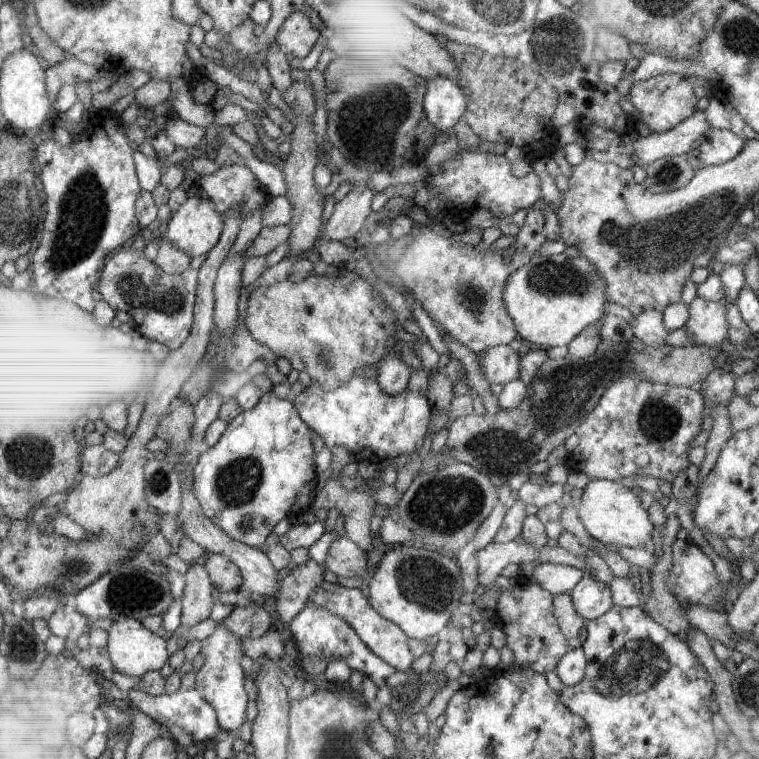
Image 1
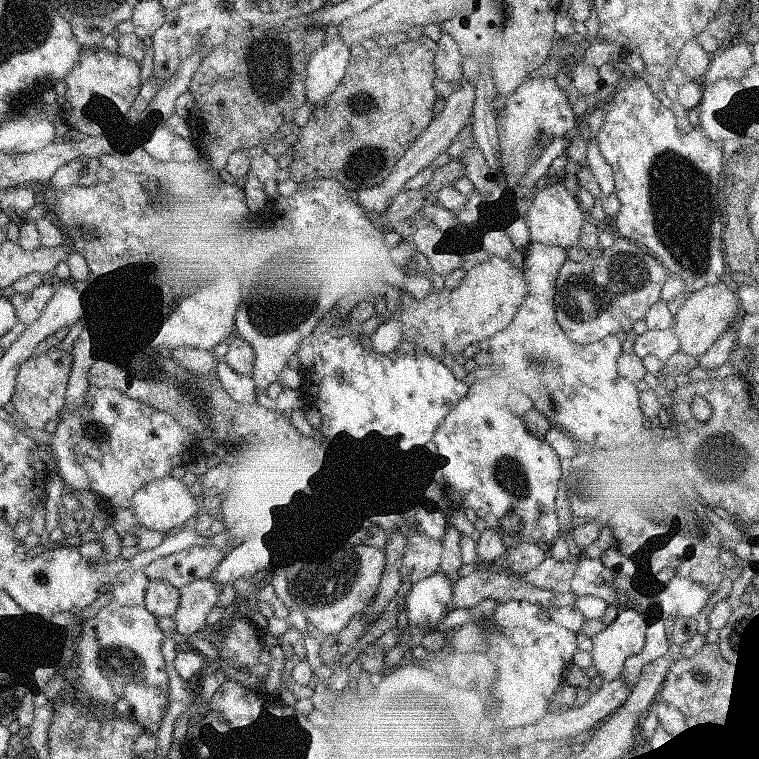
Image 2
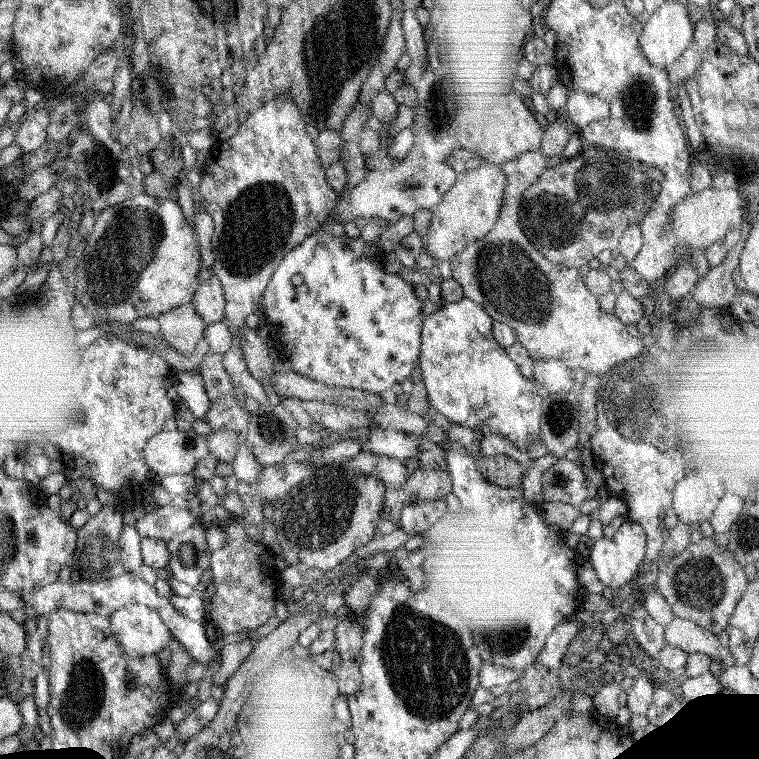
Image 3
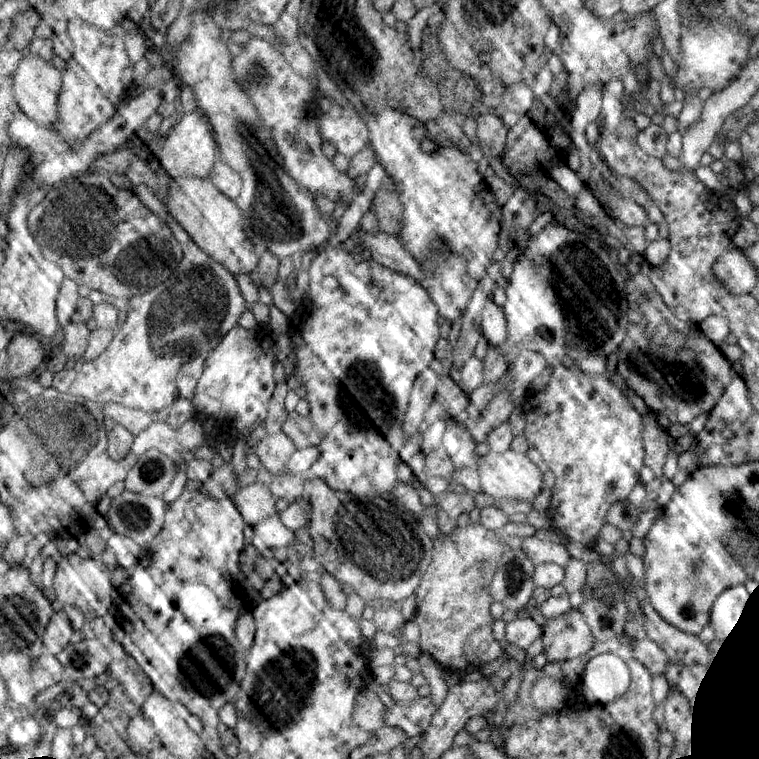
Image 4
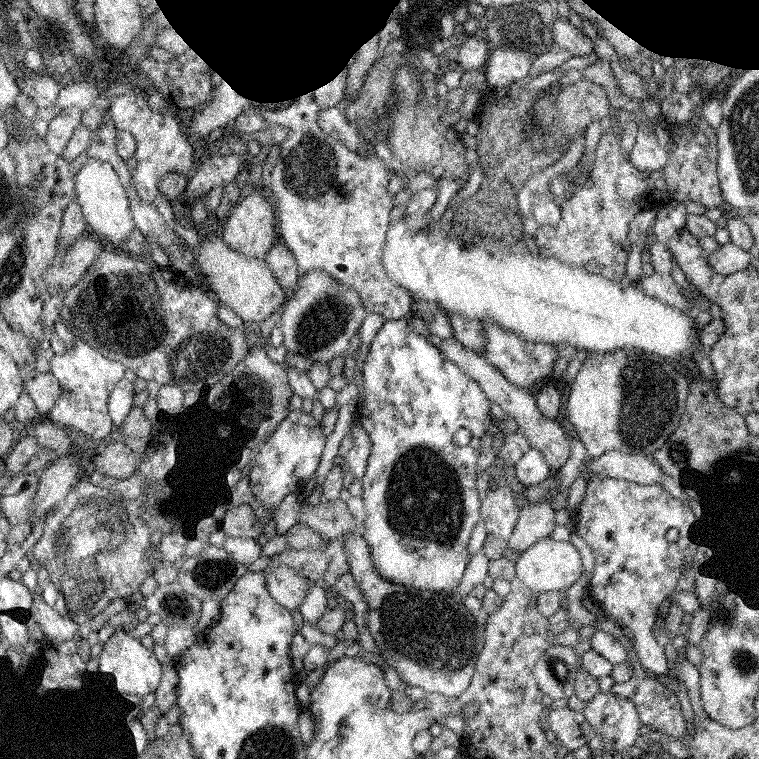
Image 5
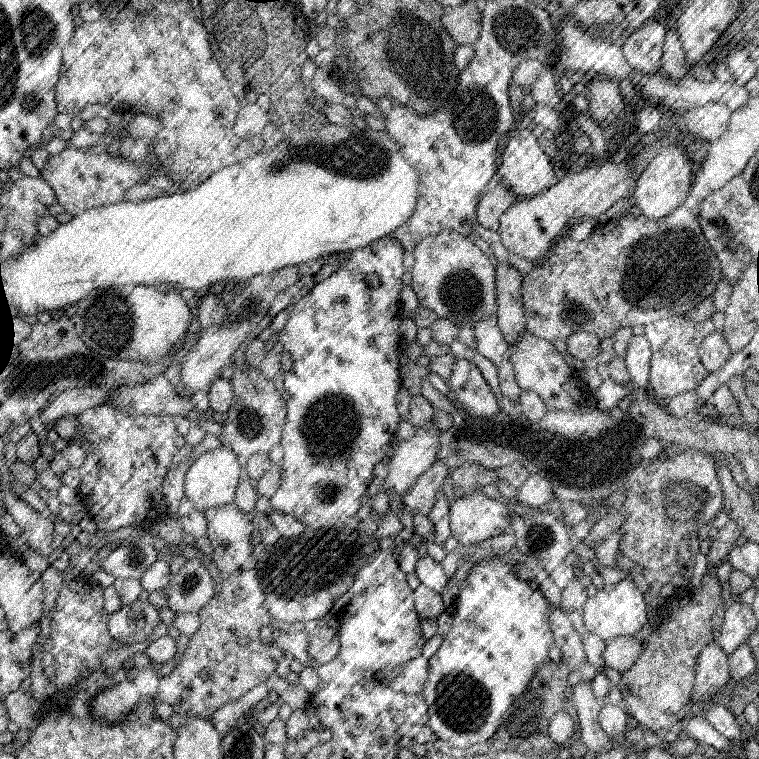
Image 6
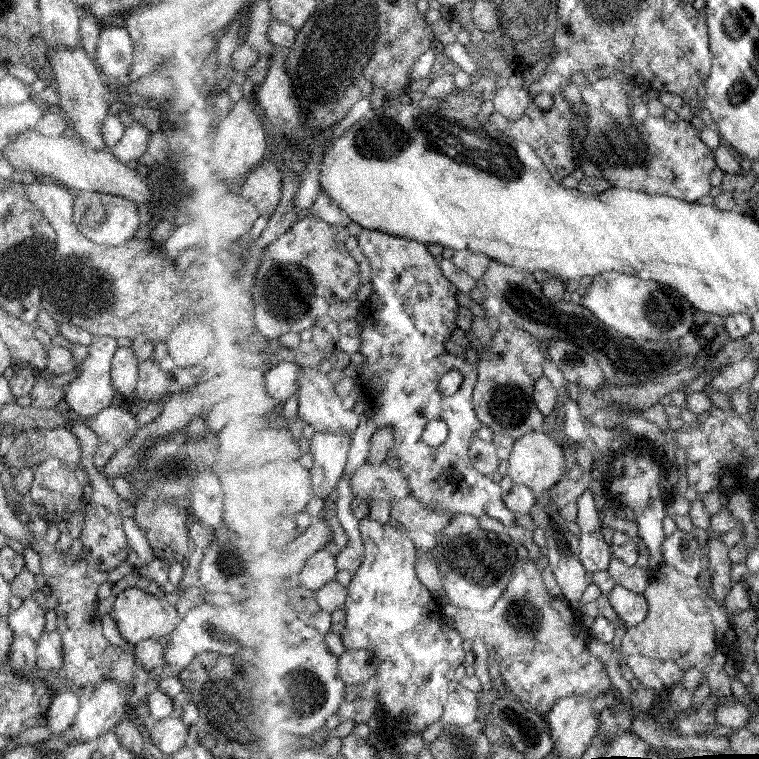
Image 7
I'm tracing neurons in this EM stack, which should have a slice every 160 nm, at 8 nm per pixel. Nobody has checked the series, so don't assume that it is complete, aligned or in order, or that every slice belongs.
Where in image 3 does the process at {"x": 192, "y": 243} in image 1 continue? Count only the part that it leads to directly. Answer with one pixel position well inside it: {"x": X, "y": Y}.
{"x": 510, "y": 130}

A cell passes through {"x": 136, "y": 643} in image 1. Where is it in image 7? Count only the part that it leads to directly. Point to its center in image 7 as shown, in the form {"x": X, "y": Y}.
{"x": 138, "y": 616}

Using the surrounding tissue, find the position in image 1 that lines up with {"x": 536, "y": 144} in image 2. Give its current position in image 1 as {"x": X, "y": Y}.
{"x": 222, "y": 144}

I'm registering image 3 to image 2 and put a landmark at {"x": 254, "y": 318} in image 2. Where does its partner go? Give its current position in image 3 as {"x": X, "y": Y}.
{"x": 229, "y": 267}

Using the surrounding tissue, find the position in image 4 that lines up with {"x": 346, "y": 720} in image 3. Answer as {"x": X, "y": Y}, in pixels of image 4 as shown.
{"x": 357, "y": 752}

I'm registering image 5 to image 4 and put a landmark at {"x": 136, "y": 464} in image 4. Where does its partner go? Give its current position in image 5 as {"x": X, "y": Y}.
{"x": 184, "y": 556}

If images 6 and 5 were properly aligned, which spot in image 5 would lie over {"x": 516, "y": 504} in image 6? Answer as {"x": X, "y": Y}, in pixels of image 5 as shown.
{"x": 239, "y": 556}

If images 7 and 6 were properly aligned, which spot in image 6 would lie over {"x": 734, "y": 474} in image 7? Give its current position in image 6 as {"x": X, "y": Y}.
{"x": 23, "y": 485}

